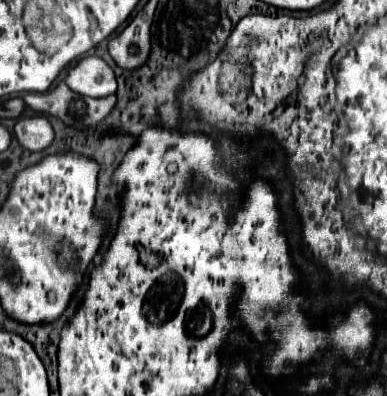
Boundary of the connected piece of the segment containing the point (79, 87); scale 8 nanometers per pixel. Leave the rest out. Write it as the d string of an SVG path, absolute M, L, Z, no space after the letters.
M98 56L82 58L74 68L68 70L64 82L74 92L92 98L100 98L116 92L114 70Z

